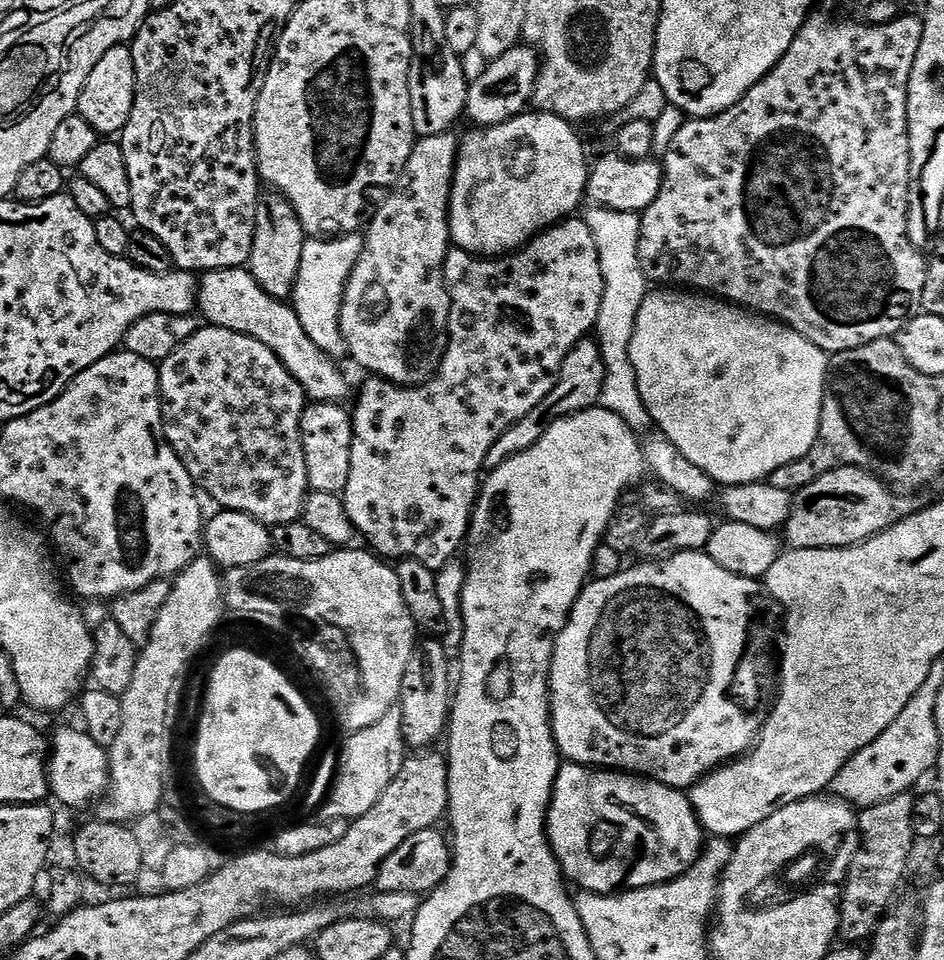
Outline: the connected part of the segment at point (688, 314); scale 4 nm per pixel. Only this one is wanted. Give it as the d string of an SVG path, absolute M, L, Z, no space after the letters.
M692 290L652 291L645 295L640 307L634 338L630 342L630 362L634 362L634 370L638 374L638 390L642 394L646 410L652 416L653 425L666 438L670 438L670 442L674 442L674 446L678 446L678 450L682 450L682 454L686 454L686 458L694 462L694 466L702 466L702 470L706 470L706 474L710 474L710 478L720 486L764 482L771 477L774 470L803 461L805 454L815 446L820 434L824 381L828 378L829 357L826 353L788 325L723 298L711 294L697 294Z

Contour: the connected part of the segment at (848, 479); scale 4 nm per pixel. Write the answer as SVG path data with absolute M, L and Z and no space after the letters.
M833 466L824 471L822 478L810 482L810 486L801 488L793 495L792 509L783 526L782 535L788 539L789 549L849 548L910 518L925 507L924 498L920 494L905 494L889 488L867 468Z

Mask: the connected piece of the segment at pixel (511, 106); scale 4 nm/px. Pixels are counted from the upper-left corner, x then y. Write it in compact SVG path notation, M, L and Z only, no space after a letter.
M532 46L511 48L497 60L489 62L482 78L469 83L468 97L464 103L467 119L472 119L473 125L487 126L501 124L521 115L533 99L541 63L537 49Z

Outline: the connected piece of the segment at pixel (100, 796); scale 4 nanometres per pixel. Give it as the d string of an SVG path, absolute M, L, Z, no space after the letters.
M64 728L56 737L50 740L50 755L48 757L48 787L51 795L56 796L60 804L65 804L68 808L84 808L87 804L95 805L104 799L112 779L112 772L108 769L108 752L94 738L90 738L88 733L76 728Z

